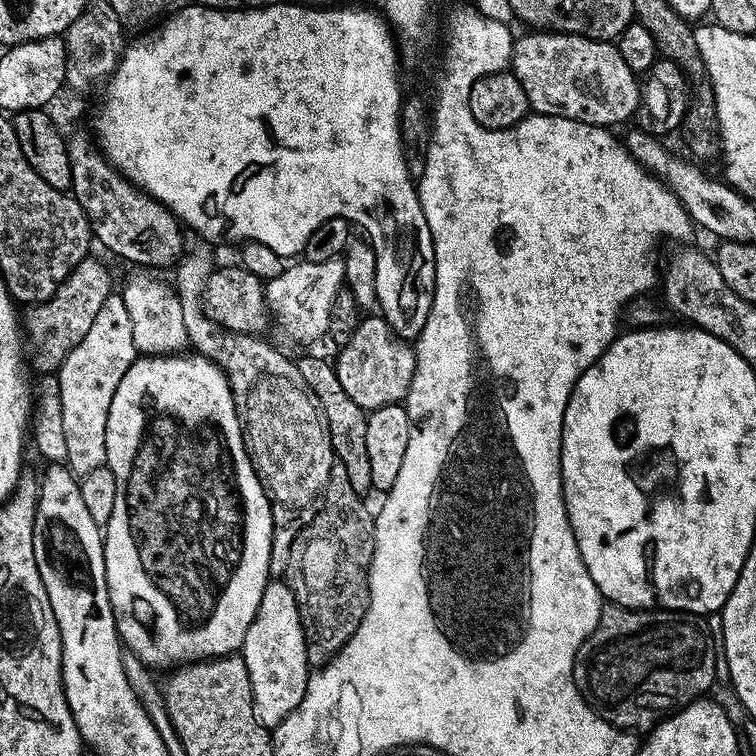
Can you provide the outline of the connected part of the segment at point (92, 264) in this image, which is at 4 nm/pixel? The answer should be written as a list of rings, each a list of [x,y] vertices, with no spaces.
[[[95,255],[85,256],[80,265],[60,284],[60,288],[51,298],[40,304],[31,305],[28,313],[23,313],[22,328],[26,333],[26,340],[32,343],[36,353],[32,356],[32,364],[37,368],[37,373],[55,373],[60,364],[86,338],[98,310],[102,310],[102,302],[113,295],[112,276],[108,268],[100,260],[95,260]]]

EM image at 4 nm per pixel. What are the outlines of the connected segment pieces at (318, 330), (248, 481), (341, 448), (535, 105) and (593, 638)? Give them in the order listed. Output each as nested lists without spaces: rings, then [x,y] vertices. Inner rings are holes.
[[[343,259],[326,262],[292,262],[285,267],[278,278],[264,285],[264,297],[268,300],[269,313],[280,323],[280,328],[288,336],[308,344],[311,340],[323,337],[328,330],[330,310],[334,298],[345,287]],[[300,263],[300,264],[296,264]]]
[[[199,354],[188,355],[141,355],[137,358],[130,370],[122,374],[122,382],[118,382],[118,390],[114,390],[114,402],[110,402],[110,414],[106,418],[106,467],[118,482],[114,514],[110,514],[110,522],[102,528],[106,586],[123,647],[132,651],[144,665],[156,670],[168,670],[173,666],[239,653],[244,647],[246,630],[250,630],[250,622],[254,622],[256,611],[262,602],[264,588],[270,582],[268,567],[272,549],[272,503],[268,501],[268,493],[264,491],[252,460],[248,457],[230,382],[213,360],[207,360]]]
[[[304,356],[299,357],[298,363],[302,378],[306,378],[306,386],[310,386],[310,390],[324,408],[324,417],[330,430],[335,459],[340,460],[342,466],[346,466],[350,486],[354,486],[354,490],[358,493],[367,493],[366,490],[369,491],[372,488],[372,482],[370,457],[366,455],[366,422],[368,418],[365,409],[360,408],[358,402],[354,402],[354,398],[350,398],[350,394],[346,394],[346,390],[342,390],[342,382],[338,382],[338,374],[329,361],[327,364],[320,356]]]
[[[528,30],[525,36],[517,35],[512,46],[510,71],[518,78],[533,113],[553,118],[570,118],[587,124],[613,126],[623,120],[631,121],[640,106],[640,85],[637,73],[622,62],[615,43],[591,40],[551,30]]]
[[[605,603],[598,626],[576,655],[576,669],[572,671],[572,677],[576,679],[578,690],[583,692],[585,700],[597,714],[615,728],[636,734],[651,732],[665,716],[711,693],[708,691],[716,680],[718,644],[713,629],[711,632],[704,623],[701,617],[690,612],[623,608]]]

